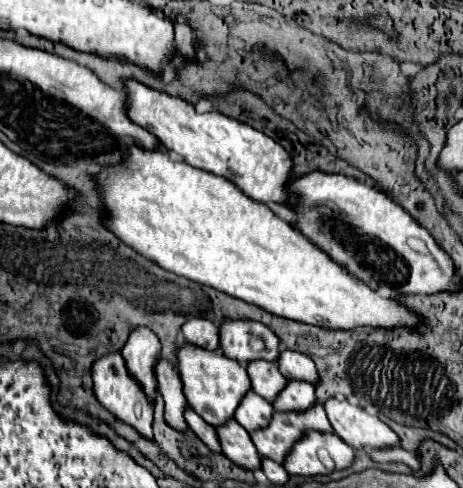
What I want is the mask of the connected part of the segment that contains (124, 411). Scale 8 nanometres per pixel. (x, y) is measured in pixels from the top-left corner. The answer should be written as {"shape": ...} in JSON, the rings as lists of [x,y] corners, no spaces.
{"shape":[[[105,355],[103,359],[99,359],[93,365],[93,381],[95,381],[95,397],[97,401],[119,421],[127,423],[129,427],[133,427],[139,435],[143,435],[145,439],[153,441],[153,405],[149,405],[143,399],[143,391],[139,391],[139,385],[135,383],[135,379],[131,379],[131,375],[127,375],[125,363],[121,355]]]}

